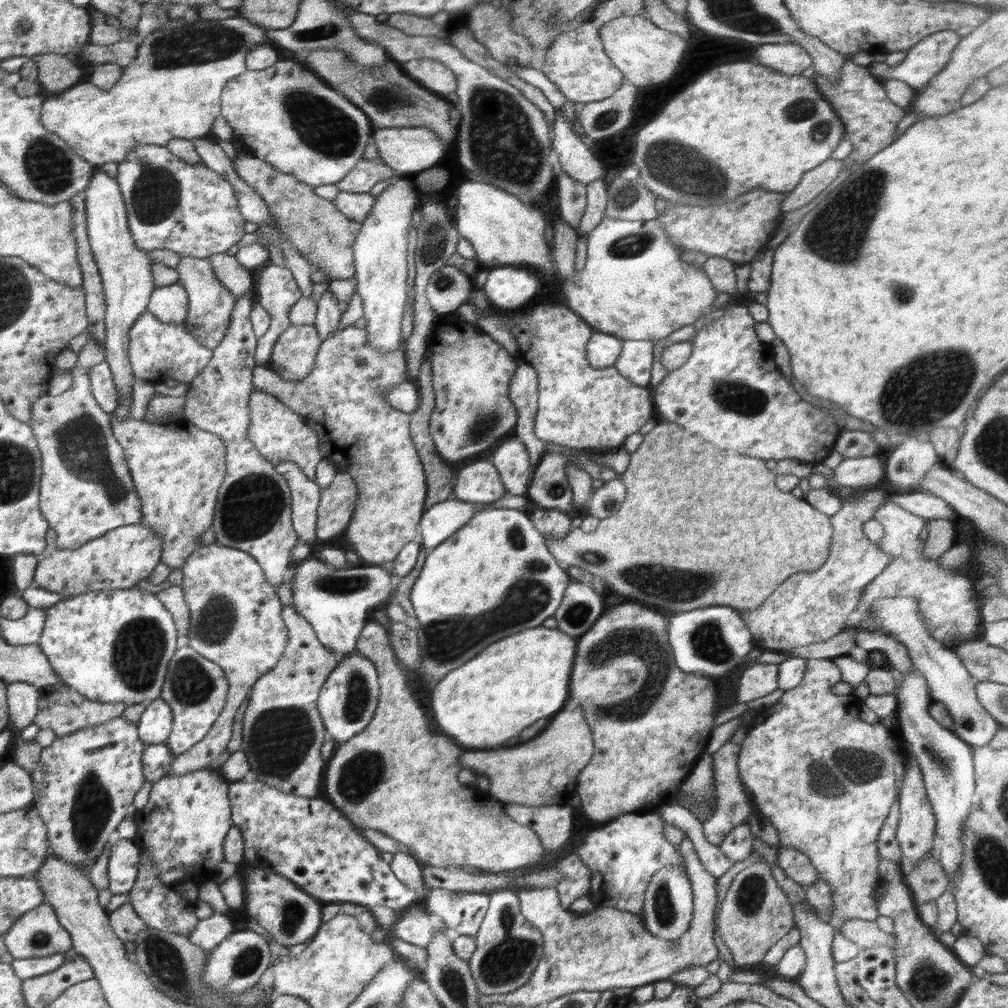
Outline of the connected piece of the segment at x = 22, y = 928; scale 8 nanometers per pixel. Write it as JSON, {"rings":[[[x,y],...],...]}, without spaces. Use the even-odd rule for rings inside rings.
{"rings":[[[40,904],[39,907],[28,911],[2,935],[6,949],[14,959],[45,958],[56,953],[68,952],[72,948],[71,933],[59,922],[58,913],[49,904]]]}

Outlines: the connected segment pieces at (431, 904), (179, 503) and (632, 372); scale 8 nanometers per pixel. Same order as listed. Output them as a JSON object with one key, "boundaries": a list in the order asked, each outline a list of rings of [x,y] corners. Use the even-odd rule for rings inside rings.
{"boundaries":[[[[430,888],[424,896],[424,905],[426,911],[432,914],[433,918],[440,919],[446,925],[446,936],[448,939],[454,940],[456,937],[468,935],[475,937],[486,910],[488,910],[488,892],[464,892],[464,891],[449,891],[446,889]]],[[[112,417],[112,428],[116,428],[116,440],[120,440],[120,444],[124,444],[124,448],[128,448],[128,464],[132,464],[132,472],[136,472],[136,484],[140,484],[140,496],[144,496],[144,500],[148,500],[148,520],[144,520],[144,525],[149,528],[154,529],[158,535],[162,538],[163,541],[163,556],[160,563],[166,563],[172,569],[181,569],[184,565],[185,559],[189,558],[189,555],[192,552],[195,552],[197,548],[200,548],[200,545],[197,540],[199,540],[200,533],[211,528],[213,522],[213,515],[217,495],[221,485],[223,484],[223,479],[225,476],[225,460],[226,460],[226,446],[224,442],[216,436],[213,432],[206,432],[204,429],[200,429],[197,426],[194,426],[188,419],[178,418],[168,424],[154,424],[148,423],[144,420],[137,420],[132,417]]],[[[621,339],[622,351],[614,368],[638,386],[645,387],[651,379],[654,364],[654,343],[651,340]]]]}

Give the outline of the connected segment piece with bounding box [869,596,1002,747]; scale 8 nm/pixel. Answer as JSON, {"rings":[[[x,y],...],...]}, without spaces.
{"rings":[[[902,596],[878,599],[870,607],[869,620],[876,627],[892,632],[892,635],[909,650],[910,664],[924,675],[930,687],[930,696],[934,702],[946,705],[948,713],[952,715],[954,724],[950,726],[950,730],[972,747],[987,745],[1002,724],[978,701],[974,689],[975,682],[956,653],[944,646],[942,641],[938,641],[934,633],[926,627],[924,618],[918,611],[918,599]]]}

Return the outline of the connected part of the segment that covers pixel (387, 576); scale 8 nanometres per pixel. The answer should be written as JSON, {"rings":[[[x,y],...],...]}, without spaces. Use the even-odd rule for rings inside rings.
{"rings":[[[313,554],[289,566],[288,581],[292,582],[292,602],[296,613],[311,626],[326,649],[340,653],[340,658],[354,653],[355,641],[366,624],[366,612],[393,596],[399,578],[382,565],[349,566],[337,569]]]}

